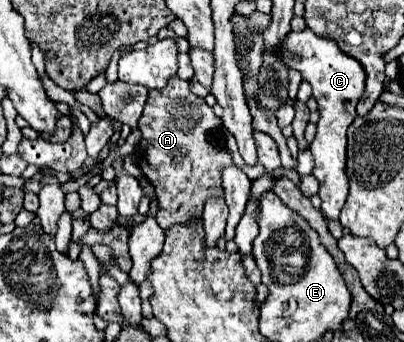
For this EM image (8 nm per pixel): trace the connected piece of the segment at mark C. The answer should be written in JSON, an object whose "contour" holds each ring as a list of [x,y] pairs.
{"contour":[[[311,29],[301,33],[289,33],[281,45],[281,57],[289,69],[297,69],[303,73],[303,79],[311,83],[313,97],[319,105],[319,123],[317,135],[309,145],[315,157],[313,175],[319,181],[319,197],[321,197],[321,211],[327,219],[337,221],[347,199],[347,127],[355,119],[355,105],[363,95],[367,73],[357,59],[343,53],[333,39],[317,37]]]}

